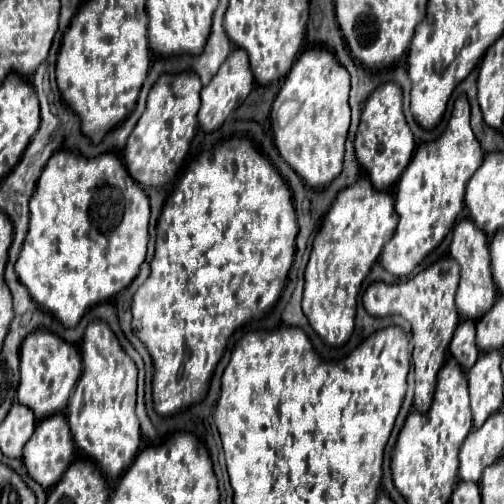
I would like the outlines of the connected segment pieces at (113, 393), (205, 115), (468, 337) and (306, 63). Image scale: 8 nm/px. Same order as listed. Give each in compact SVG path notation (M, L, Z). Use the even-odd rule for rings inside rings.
M91 322L87 326L81 356L83 374L67 406L69 428L77 448L83 450L85 456L89 456L101 468L101 472L111 478L121 478L129 464L133 464L141 444L139 420L135 414L137 366L125 354L105 322Z
M235 48L229 54L229 58L221 64L217 74L211 78L211 82L207 86L203 86L203 90L201 90L201 108L199 108L199 114L197 114L199 126L205 132L217 130L227 120L227 116L249 96L251 86L253 86L253 74L251 74L251 68L249 68L247 54L239 48Z
M463 320L457 326L457 332L453 334L449 350L451 350L451 356L461 364L463 370L473 368L479 356L479 348L475 344L475 322Z
M325 48L301 52L271 108L275 146L281 158L311 188L329 186L343 168L343 148L351 124L349 74Z

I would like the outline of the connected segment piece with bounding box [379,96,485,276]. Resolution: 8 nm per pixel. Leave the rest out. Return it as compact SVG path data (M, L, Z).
M459 96L449 118L447 130L435 142L421 144L399 178L395 208L399 214L399 224L393 238L385 244L379 264L395 274L405 276L415 266L421 264L449 234L457 216L463 210L465 186L483 162L483 150L469 126L469 102L465 96Z

